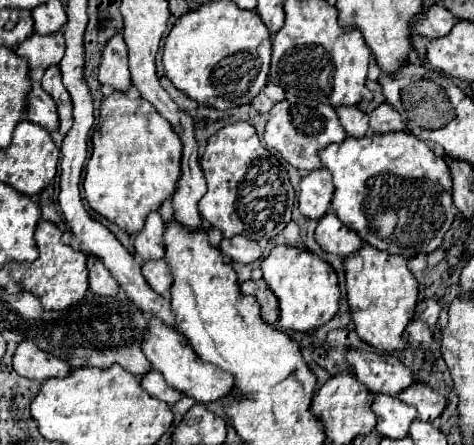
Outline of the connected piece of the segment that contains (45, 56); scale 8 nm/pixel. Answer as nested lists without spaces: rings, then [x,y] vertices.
[[[32,33],[22,45],[18,45],[16,55],[26,59],[30,69],[42,67],[48,69],[50,65],[58,65],[64,57],[64,37],[62,33],[38,35]]]

